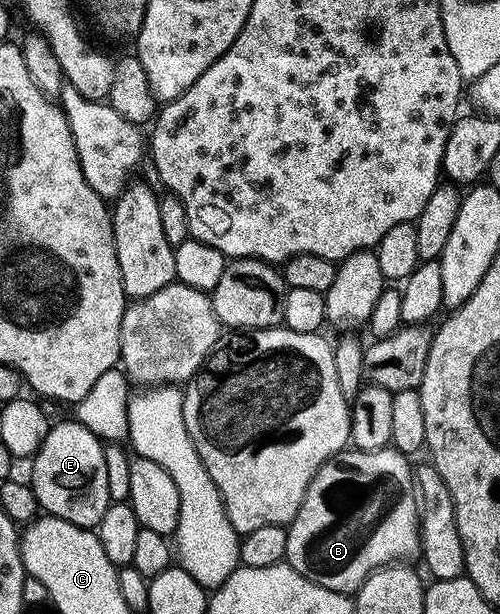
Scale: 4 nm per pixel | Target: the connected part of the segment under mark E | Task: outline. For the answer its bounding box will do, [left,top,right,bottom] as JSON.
[31,419,111,529]

